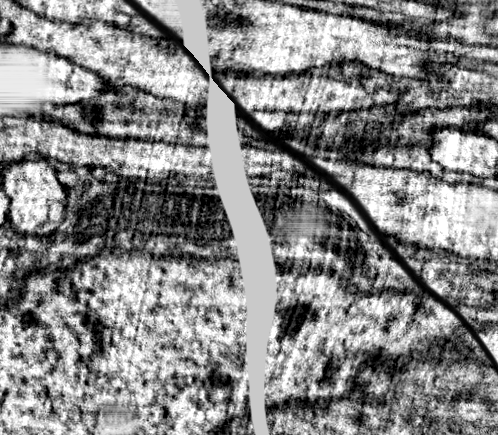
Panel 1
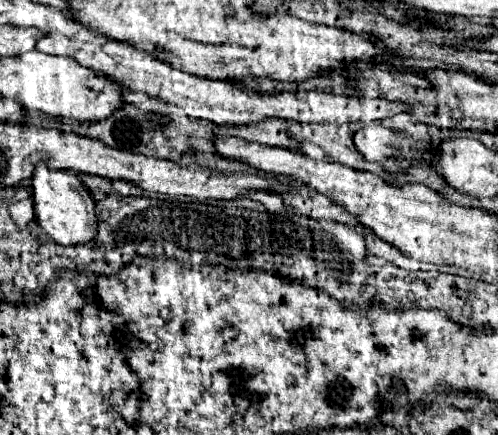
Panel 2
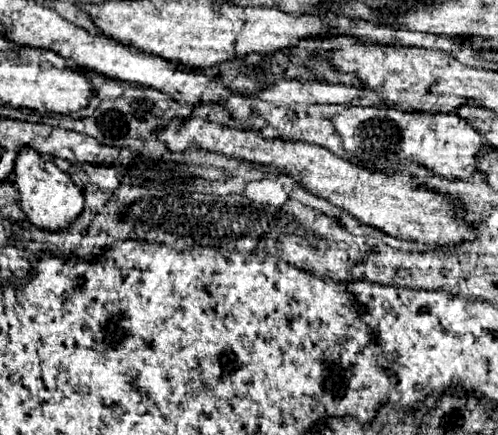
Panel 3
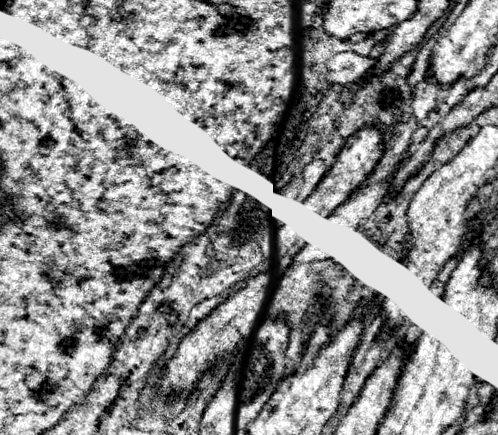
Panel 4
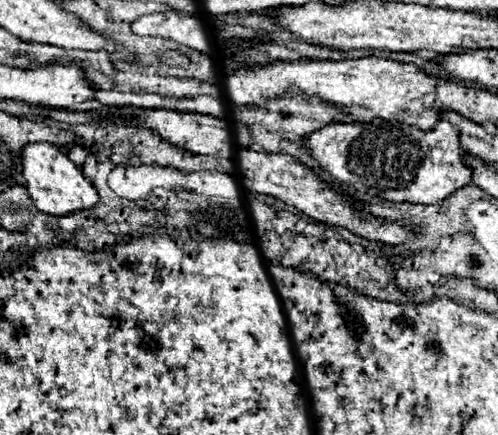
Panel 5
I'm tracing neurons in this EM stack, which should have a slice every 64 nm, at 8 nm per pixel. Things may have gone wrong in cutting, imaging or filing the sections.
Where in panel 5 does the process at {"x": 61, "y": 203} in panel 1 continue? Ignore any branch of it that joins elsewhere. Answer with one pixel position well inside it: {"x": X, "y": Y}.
{"x": 57, "y": 187}

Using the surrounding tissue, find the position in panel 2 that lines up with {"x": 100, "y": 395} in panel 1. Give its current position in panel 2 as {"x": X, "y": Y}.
{"x": 129, "y": 409}

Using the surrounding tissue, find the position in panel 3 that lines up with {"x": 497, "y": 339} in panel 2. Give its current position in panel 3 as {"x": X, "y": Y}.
{"x": 488, "y": 319}

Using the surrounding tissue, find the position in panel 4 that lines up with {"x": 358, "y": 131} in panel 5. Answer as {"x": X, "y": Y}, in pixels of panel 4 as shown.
{"x": 277, "y": 358}

